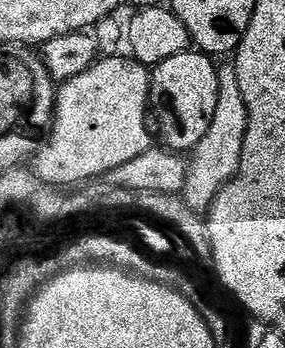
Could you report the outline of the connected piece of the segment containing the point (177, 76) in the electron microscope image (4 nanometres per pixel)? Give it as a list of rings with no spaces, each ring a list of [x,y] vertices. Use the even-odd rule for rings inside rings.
[[[189,48],[151,67],[148,104],[155,129],[160,129],[161,143],[167,149],[191,152],[206,136],[206,128],[214,120],[214,108],[218,108],[218,66],[212,62],[209,55]]]

